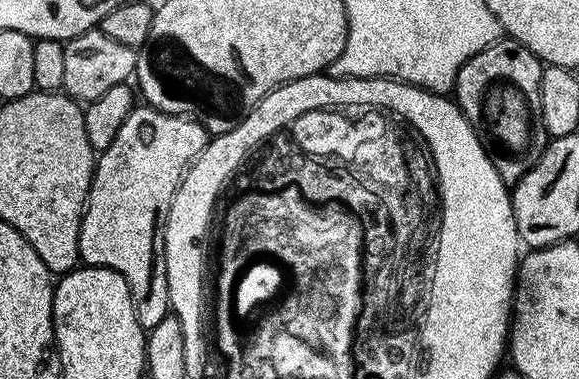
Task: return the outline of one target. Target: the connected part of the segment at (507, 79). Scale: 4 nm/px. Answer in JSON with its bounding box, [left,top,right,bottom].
[455,37,547,185]

